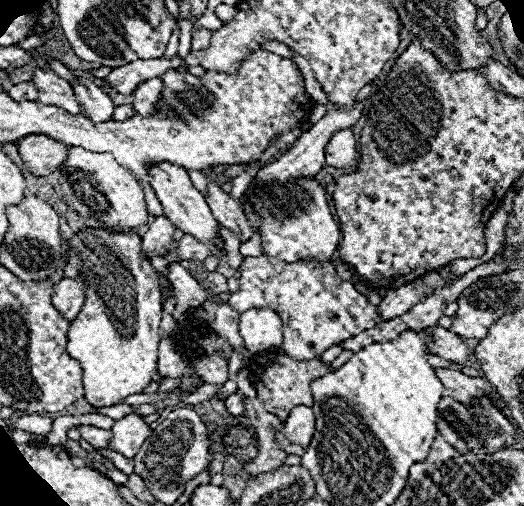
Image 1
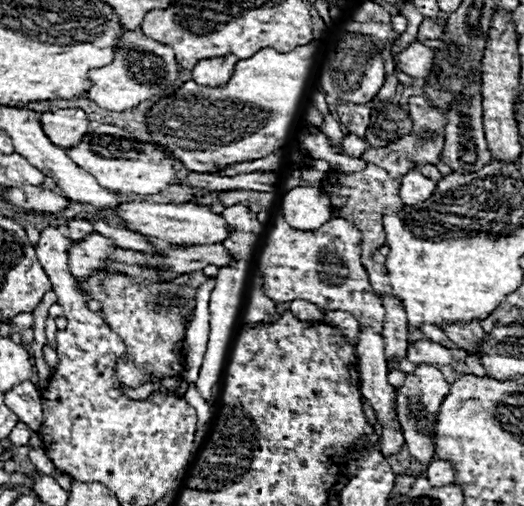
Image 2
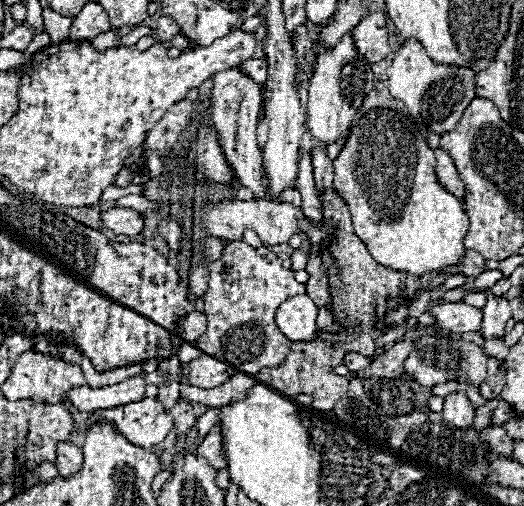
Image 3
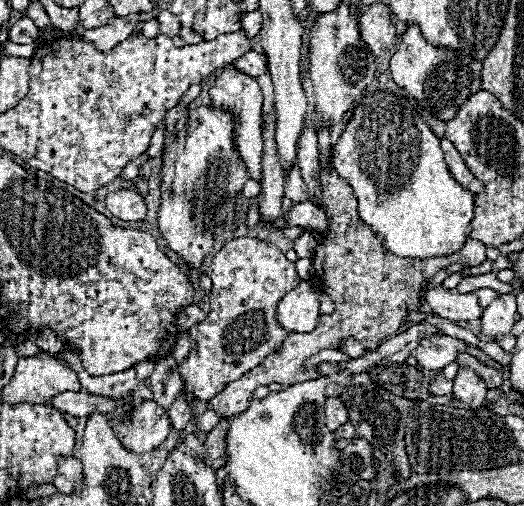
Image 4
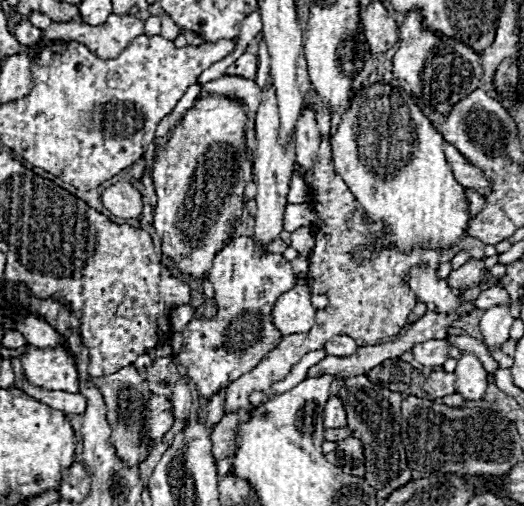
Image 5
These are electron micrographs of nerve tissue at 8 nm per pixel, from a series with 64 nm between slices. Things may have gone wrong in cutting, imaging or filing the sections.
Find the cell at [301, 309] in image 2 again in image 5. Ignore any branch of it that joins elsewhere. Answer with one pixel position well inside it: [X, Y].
[180, 317]

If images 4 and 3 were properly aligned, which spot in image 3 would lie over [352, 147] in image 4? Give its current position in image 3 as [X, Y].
[346, 156]

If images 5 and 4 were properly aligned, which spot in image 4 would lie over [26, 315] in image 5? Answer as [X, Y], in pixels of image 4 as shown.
[26, 315]

